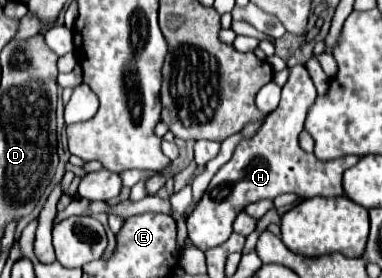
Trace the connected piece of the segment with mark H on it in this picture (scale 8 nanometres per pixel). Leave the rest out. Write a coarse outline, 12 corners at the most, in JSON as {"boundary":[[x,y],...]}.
{"boundary":[[293,66],[281,104],[243,138],[187,218],[209,250],[259,200],[343,196],[359,156],[299,146],[317,92]]}

